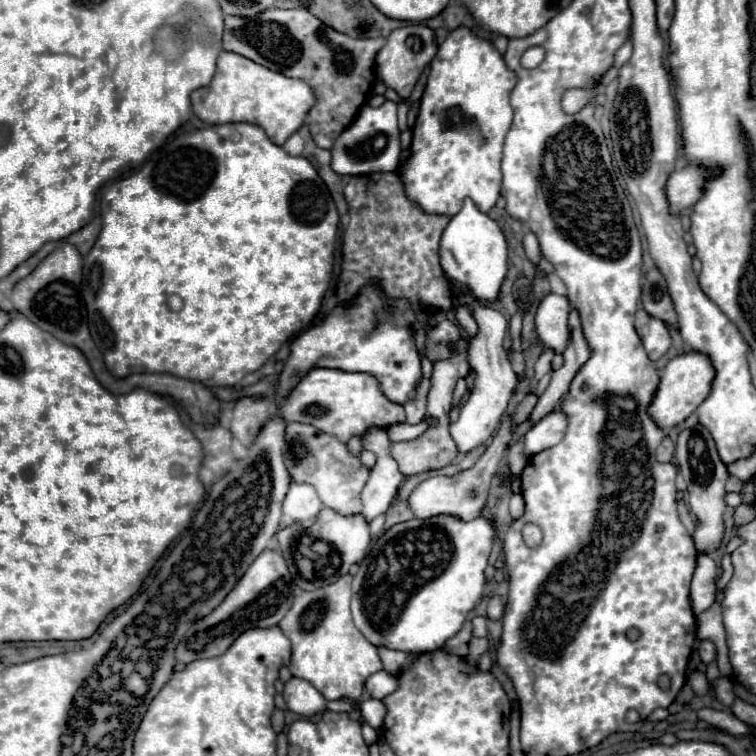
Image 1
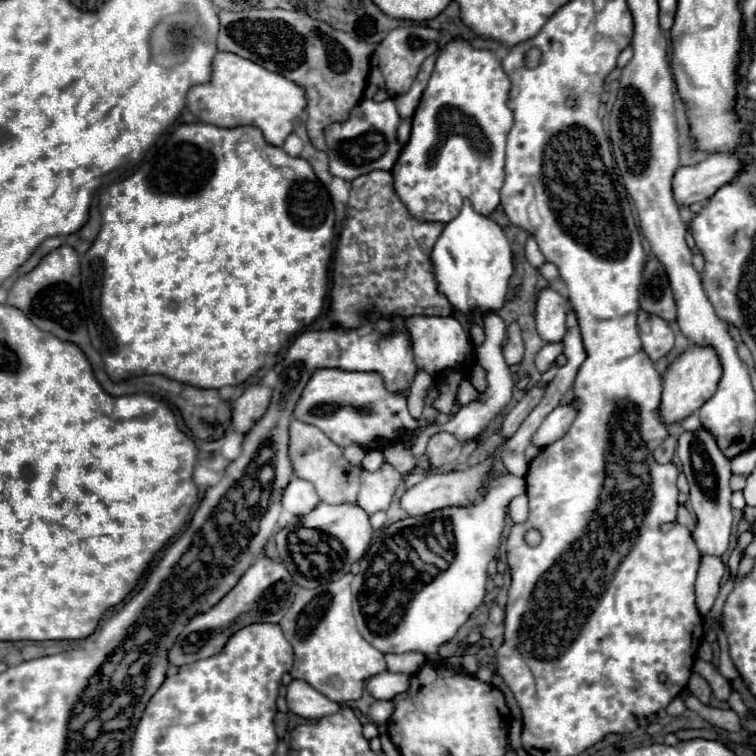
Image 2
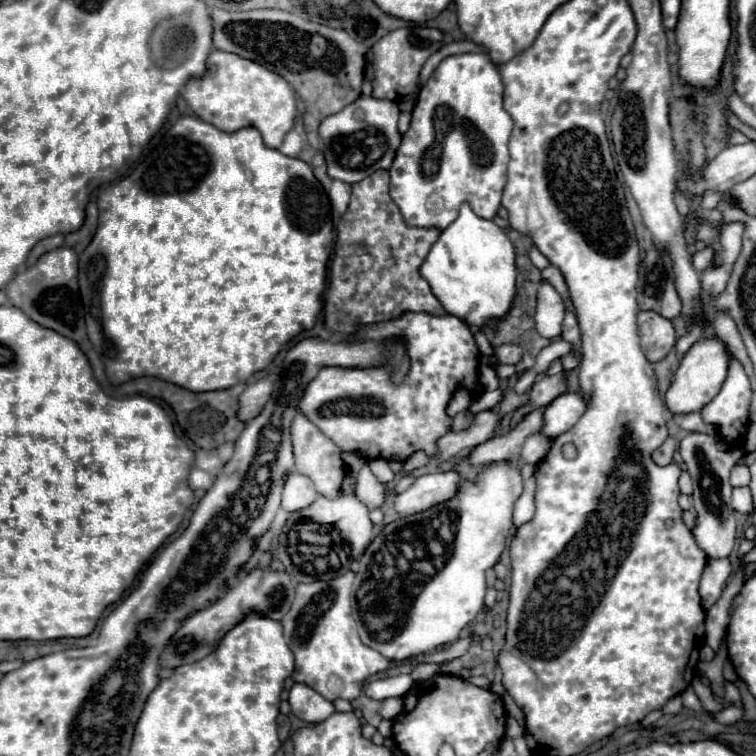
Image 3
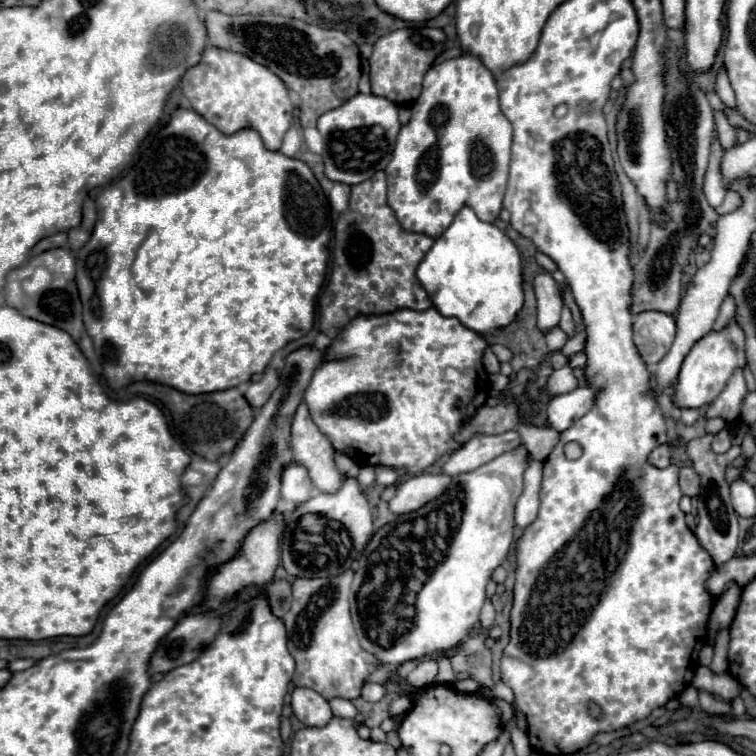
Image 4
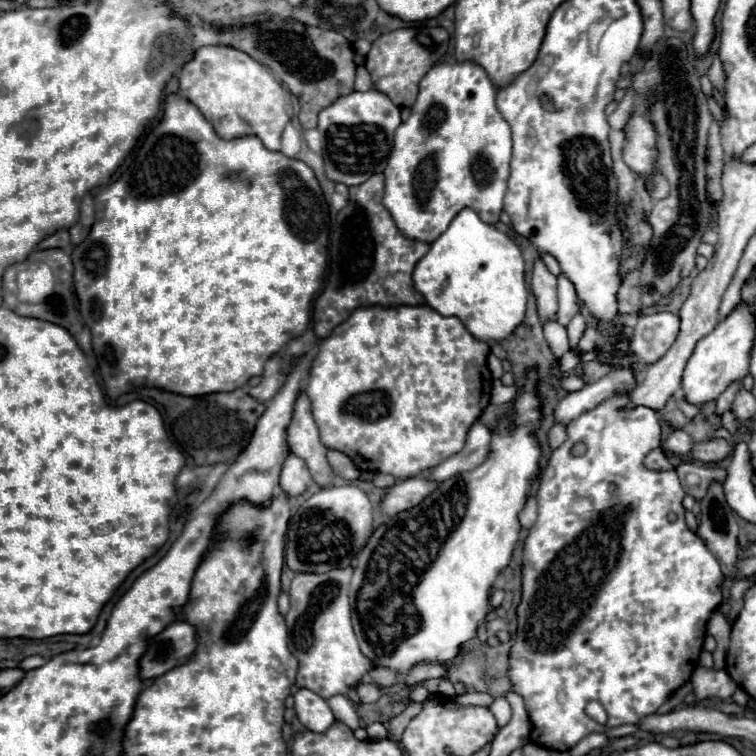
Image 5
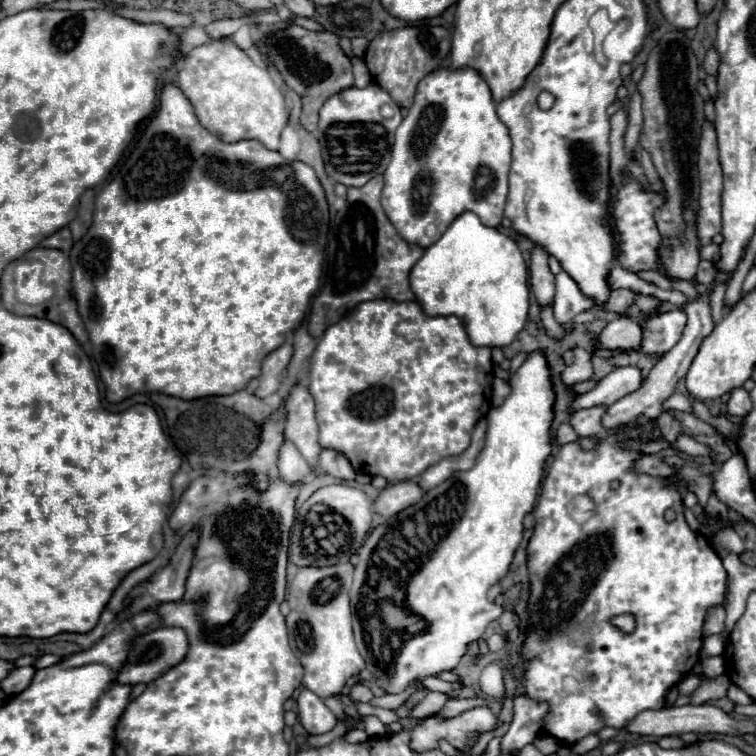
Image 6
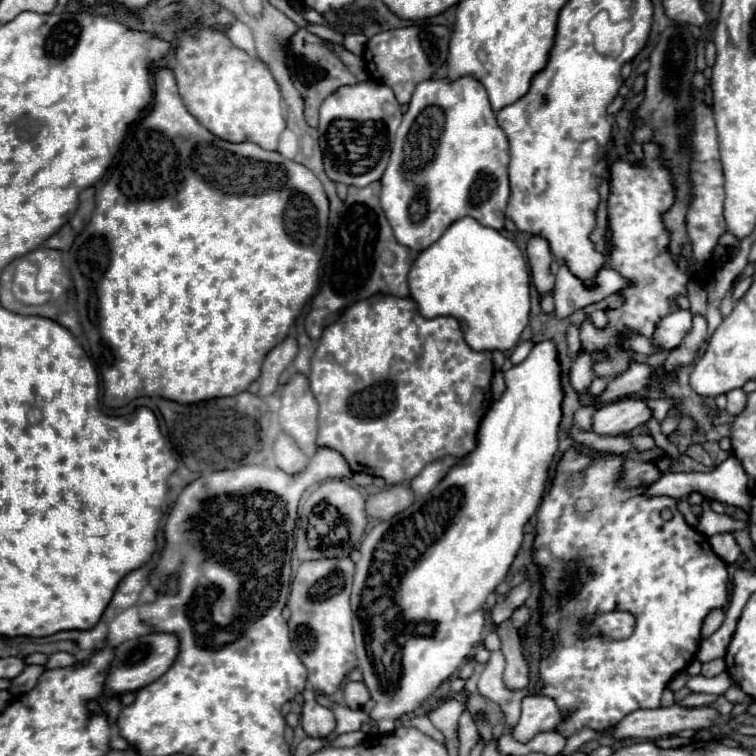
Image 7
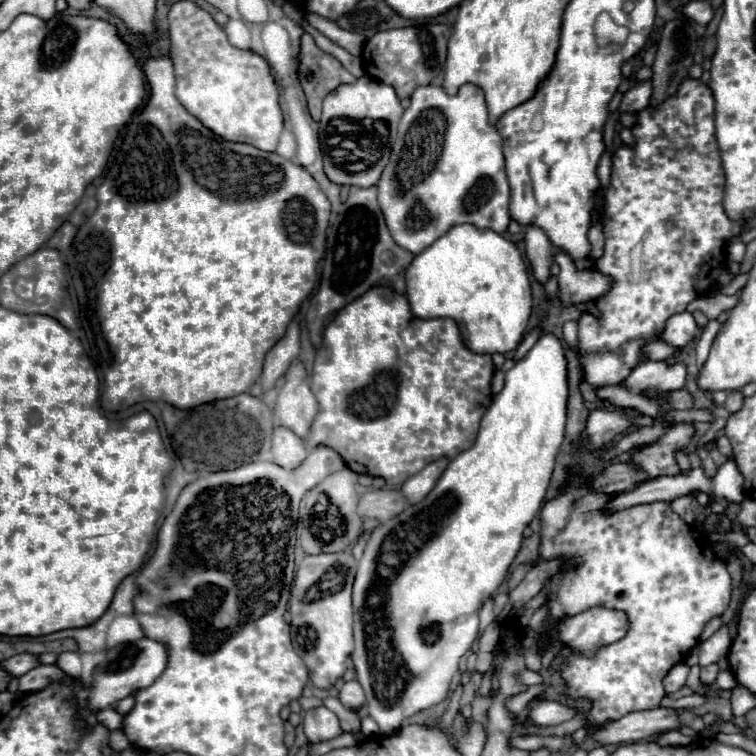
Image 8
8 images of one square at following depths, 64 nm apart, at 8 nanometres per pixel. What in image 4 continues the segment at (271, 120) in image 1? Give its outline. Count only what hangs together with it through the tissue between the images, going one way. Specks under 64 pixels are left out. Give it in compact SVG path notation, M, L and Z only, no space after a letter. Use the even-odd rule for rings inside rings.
M206 46L200 62L182 76L180 88L192 108L226 136L252 128L262 136L268 150L280 150L282 136L292 122L294 104L290 102L284 82L262 64L248 60L248 56L240 56L240 52Z

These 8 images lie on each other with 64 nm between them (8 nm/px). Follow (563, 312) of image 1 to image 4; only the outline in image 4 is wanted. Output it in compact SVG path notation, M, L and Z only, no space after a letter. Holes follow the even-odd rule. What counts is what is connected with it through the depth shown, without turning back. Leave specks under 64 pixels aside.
M540 270L534 278L534 294L538 300L538 328L542 332L558 326L560 310L562 310L562 298L556 280Z

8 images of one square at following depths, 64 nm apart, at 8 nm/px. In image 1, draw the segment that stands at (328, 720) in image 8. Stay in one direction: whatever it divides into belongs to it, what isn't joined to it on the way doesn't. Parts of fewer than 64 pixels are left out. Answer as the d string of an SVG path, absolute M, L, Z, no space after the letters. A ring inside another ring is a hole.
M292 678L286 682L284 700L292 712L306 716L306 718L310 718L318 712L324 712L324 710L332 710L332 712L350 712L352 710L350 702L346 702L346 700L330 702L310 682L300 680L300 678Z

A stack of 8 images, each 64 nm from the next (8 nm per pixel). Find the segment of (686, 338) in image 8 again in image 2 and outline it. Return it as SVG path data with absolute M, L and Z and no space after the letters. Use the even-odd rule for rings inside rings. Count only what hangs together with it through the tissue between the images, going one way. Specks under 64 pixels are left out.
M638 312L638 332L642 338L642 348L652 362L666 356L674 346L674 332L668 322L650 312Z

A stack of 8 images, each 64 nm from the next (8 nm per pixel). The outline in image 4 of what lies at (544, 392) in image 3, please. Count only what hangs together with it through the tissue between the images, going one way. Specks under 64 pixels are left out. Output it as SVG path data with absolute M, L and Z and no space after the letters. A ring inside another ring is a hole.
M566 364L560 370L554 370L554 374L548 380L548 394L558 396L558 394L566 394L572 392L574 388L578 388L578 380L574 376L574 368L570 364Z

